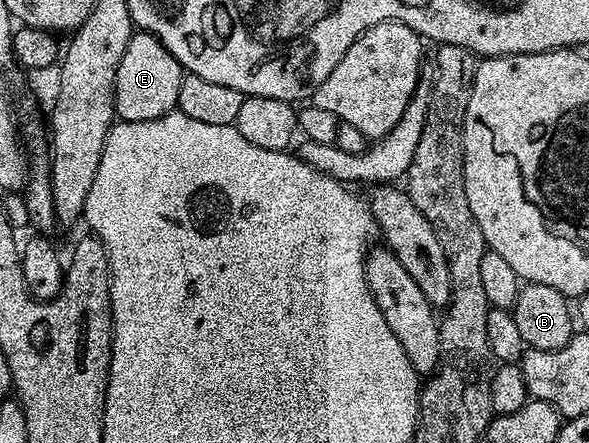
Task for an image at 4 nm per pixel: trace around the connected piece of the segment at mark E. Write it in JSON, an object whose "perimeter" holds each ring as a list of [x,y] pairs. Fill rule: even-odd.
{"perimeter":[[[135,32],[128,40],[128,48],[120,60],[120,68],[116,68],[116,84],[114,85],[114,113],[123,122],[139,122],[140,120],[156,120],[160,116],[171,113],[178,105],[180,96],[180,80],[184,71],[182,66],[164,48],[164,44],[156,36],[145,32]]]}

